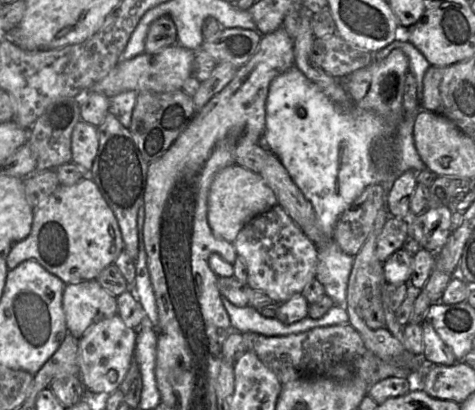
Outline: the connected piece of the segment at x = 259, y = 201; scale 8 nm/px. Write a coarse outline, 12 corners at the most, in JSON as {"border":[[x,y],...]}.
{"border":[[232,164],[215,175],[207,220],[233,243],[278,205],[260,174]]}

